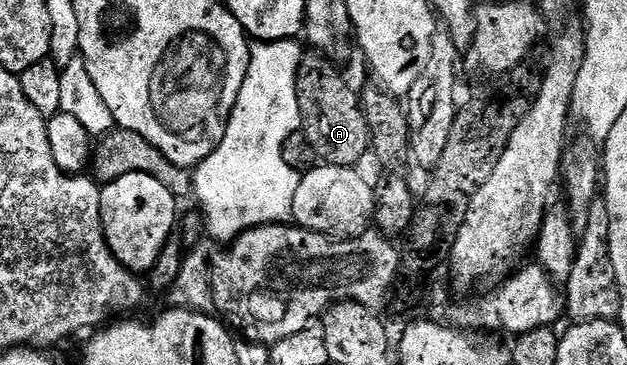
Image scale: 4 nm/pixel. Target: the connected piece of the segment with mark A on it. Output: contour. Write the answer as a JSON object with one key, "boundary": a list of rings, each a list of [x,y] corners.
{"boundary":[[[311,52],[299,66],[299,107],[303,109],[302,129],[324,163],[355,168],[373,146],[373,133],[360,95],[339,75],[332,59]]]}

